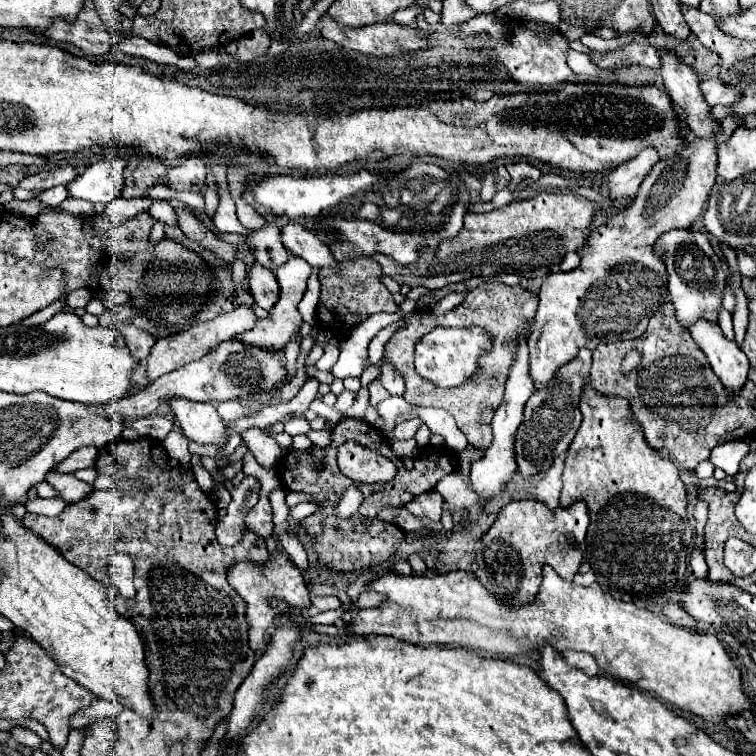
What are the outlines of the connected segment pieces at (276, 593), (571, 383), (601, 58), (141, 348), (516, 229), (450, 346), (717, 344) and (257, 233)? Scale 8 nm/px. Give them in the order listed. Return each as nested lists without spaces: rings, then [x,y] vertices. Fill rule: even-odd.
[[[278,550],[276,558],[270,558],[266,564],[240,562],[240,564],[232,566],[228,572],[228,582],[248,604],[246,616],[248,616],[248,624],[250,624],[250,648],[252,650],[264,650],[266,648],[266,644],[270,640],[268,630],[274,626],[276,618],[280,616],[280,612],[270,606],[270,598],[286,602],[292,610],[294,608],[304,610],[304,608],[312,606],[310,596],[308,596],[308,588],[306,588],[304,578],[302,578],[302,572],[294,566],[294,562],[288,560],[288,556],[282,550]]]
[[[570,360],[556,372],[556,380],[548,384],[548,388],[536,390],[524,410],[524,424],[520,424],[516,432],[516,462],[518,462],[518,472],[522,476],[534,476],[540,472],[546,472],[554,460],[568,450],[570,442],[574,440],[574,434],[582,422],[582,412],[580,412],[580,396],[586,386],[586,374],[582,360]]]
[[[634,38],[634,42],[630,42],[628,46],[622,46],[618,50],[608,50],[608,52],[592,50],[590,60],[598,68],[618,68],[618,66],[626,66],[626,64],[642,64],[642,66],[658,70],[662,64],[660,52],[640,38]]]
[[[122,322],[118,326],[118,332],[124,336],[124,340],[126,340],[132,356],[136,360],[140,360],[140,362],[150,354],[152,344],[156,342],[156,336],[152,336],[150,332],[142,330],[142,328],[138,328],[138,326],[130,324],[130,322]]]
[[[540,192],[530,200],[510,202],[486,214],[468,212],[460,234],[440,242],[438,250],[420,248],[420,260],[416,264],[402,266],[388,256],[378,256],[374,260],[382,266],[382,272],[392,276],[398,284],[408,284],[410,288],[424,286],[428,290],[444,288],[450,282],[464,282],[472,276],[494,276],[496,272],[538,278],[550,274],[566,252],[582,250],[586,230],[596,212],[600,212],[600,208],[586,198]]]
[[[436,326],[434,332],[428,332],[422,336],[422,340],[416,342],[416,370],[426,380],[432,380],[434,384],[442,388],[454,388],[470,380],[478,372],[478,360],[482,354],[490,352],[492,348],[492,334],[478,326],[468,328],[442,328]]]
[[[706,320],[696,322],[690,334],[708,356],[714,374],[720,378],[728,392],[728,398],[734,400],[736,396],[740,396],[750,370],[746,354],[736,346],[736,342],[726,340],[716,324],[710,324]]]
[[[270,222],[262,230],[254,230],[248,238],[256,246],[254,260],[260,262],[262,266],[266,266],[268,270],[276,270],[280,264],[284,264],[288,260],[288,250],[280,242],[280,230],[274,222]]]

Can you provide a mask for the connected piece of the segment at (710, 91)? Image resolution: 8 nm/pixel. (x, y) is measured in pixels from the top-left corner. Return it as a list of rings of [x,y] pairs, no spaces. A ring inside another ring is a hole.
[[[712,78],[700,84],[704,98],[710,106],[716,104],[724,104],[724,106],[732,106],[736,104],[736,100],[740,100],[740,92],[736,92],[736,88],[732,88],[730,84],[724,84],[720,78]]]

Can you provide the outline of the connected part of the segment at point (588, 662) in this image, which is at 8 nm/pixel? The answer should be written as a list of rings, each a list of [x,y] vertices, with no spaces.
[[[566,650],[562,652],[566,664],[574,666],[574,668],[580,668],[582,672],[586,672],[588,676],[596,676],[598,674],[598,666],[596,666],[596,660],[586,654],[586,652],[572,652],[572,650]]]

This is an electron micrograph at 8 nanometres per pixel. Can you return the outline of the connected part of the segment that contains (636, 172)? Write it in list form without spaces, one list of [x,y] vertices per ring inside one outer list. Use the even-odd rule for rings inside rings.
[[[646,148],[644,152],[640,152],[636,158],[616,166],[610,174],[608,174],[608,196],[612,200],[612,208],[620,210],[624,200],[634,198],[640,182],[644,180],[644,176],[650,172],[650,168],[658,162],[658,154],[654,148]]]

